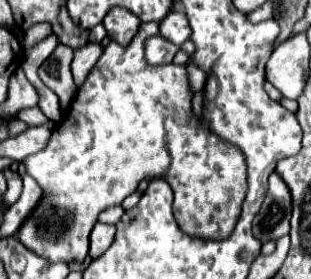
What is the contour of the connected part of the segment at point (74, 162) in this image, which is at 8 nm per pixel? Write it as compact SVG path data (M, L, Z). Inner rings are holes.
M142 23L140 25L140 31L136 33L136 37L132 39L130 45L122 47L120 43L112 41L102 57L98 59L98 63L94 65L94 69L90 71L86 83L78 89L78 95L76 99L72 101L72 105L66 109L66 115L62 119L62 123L58 123L52 131L52 137L46 145L46 149L30 155L24 159L26 163L26 171L28 175L32 175L38 185L44 189L44 199L42 203L38 205L38 209L32 213L32 217L28 217L28 221L20 227L20 241L30 249L34 251L36 255L56 263L56 261L82 261L86 255L88 255L88 237L90 237L90 231L92 227L96 225L96 219L98 219L98 213L108 209L108 207L114 207L114 205L122 205L122 201L132 195L136 189L138 189L138 183L142 179L150 181L150 179L156 179L156 177L162 177L170 183L172 191L174 191L174 211L182 211L182 217L176 217L178 221L178 227L186 233L186 235L192 235L192 237L198 237L198 239L226 239L230 233L232 233L232 227L236 227L236 219L240 217L240 207L242 207L242 201L244 201L244 195L248 191L248 181L246 181L246 163L244 163L244 155L240 155L240 149L238 147L232 147L232 143L224 143L224 139L220 139L214 131L210 131L200 117L194 117L192 113L192 89L190 89L190 81L188 81L188 63L184 65L160 65L160 67L154 67L154 65L148 65L146 61L146 55L144 55L144 39L148 39L150 35L156 35L158 33L158 23Z

